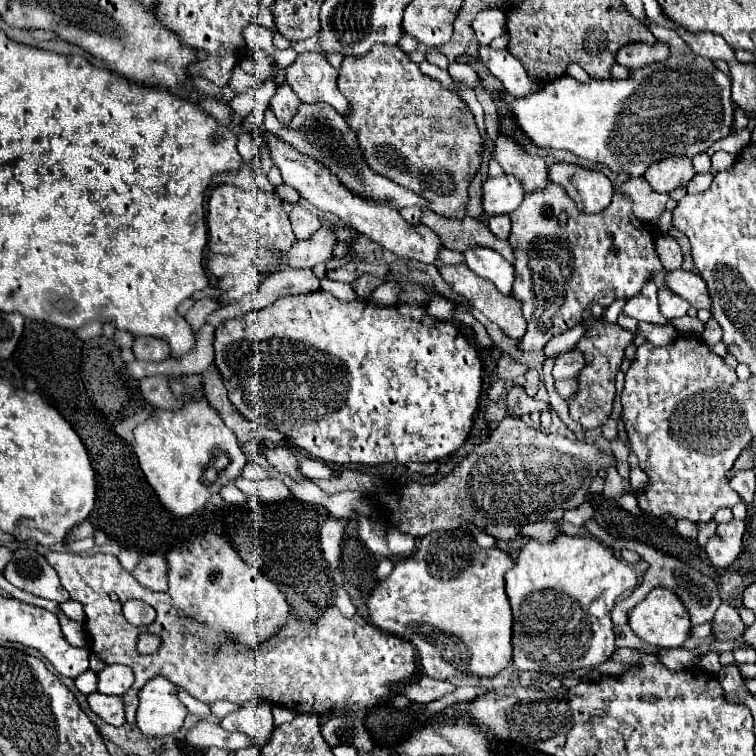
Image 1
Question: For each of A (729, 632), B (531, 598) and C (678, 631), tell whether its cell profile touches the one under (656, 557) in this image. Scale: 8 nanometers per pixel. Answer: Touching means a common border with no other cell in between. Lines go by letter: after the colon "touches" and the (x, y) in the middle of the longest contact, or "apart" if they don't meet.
A: touches (715, 611)
B: touches (616, 601)
C: touches (673, 593)

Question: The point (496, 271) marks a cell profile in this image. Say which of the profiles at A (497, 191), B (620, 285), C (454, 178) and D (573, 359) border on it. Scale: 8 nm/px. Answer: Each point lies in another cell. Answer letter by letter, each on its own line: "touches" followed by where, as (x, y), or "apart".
A: apart
B: touches (514, 280)
C: apart
D: apart

